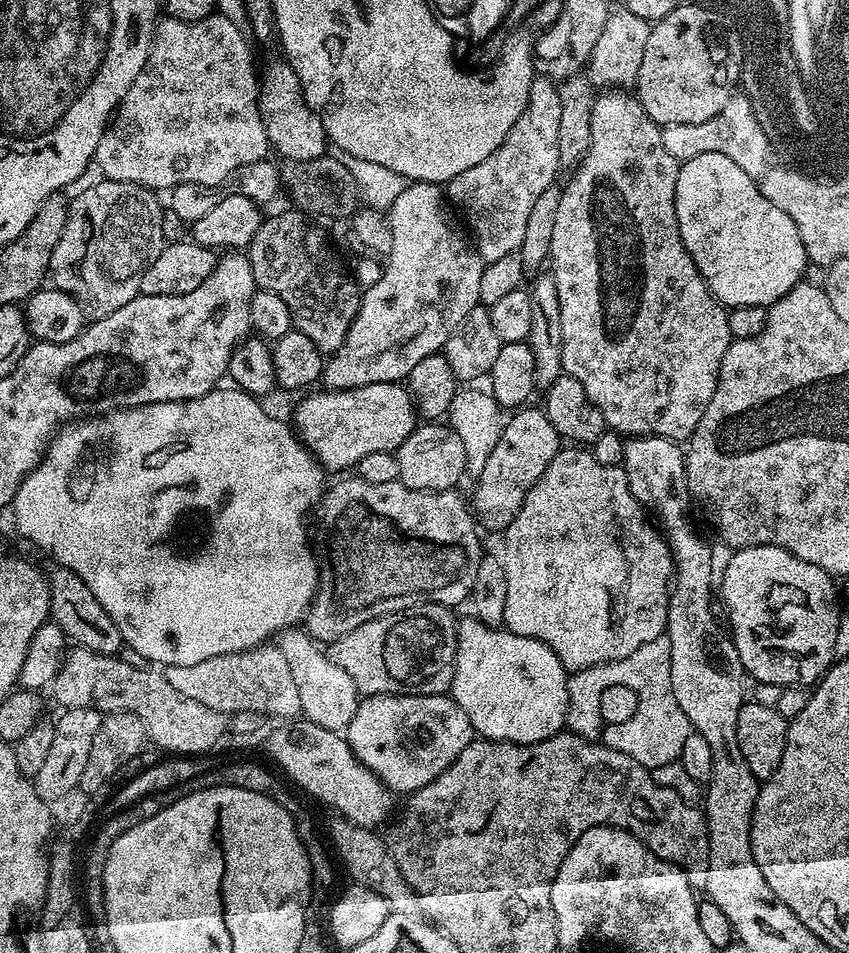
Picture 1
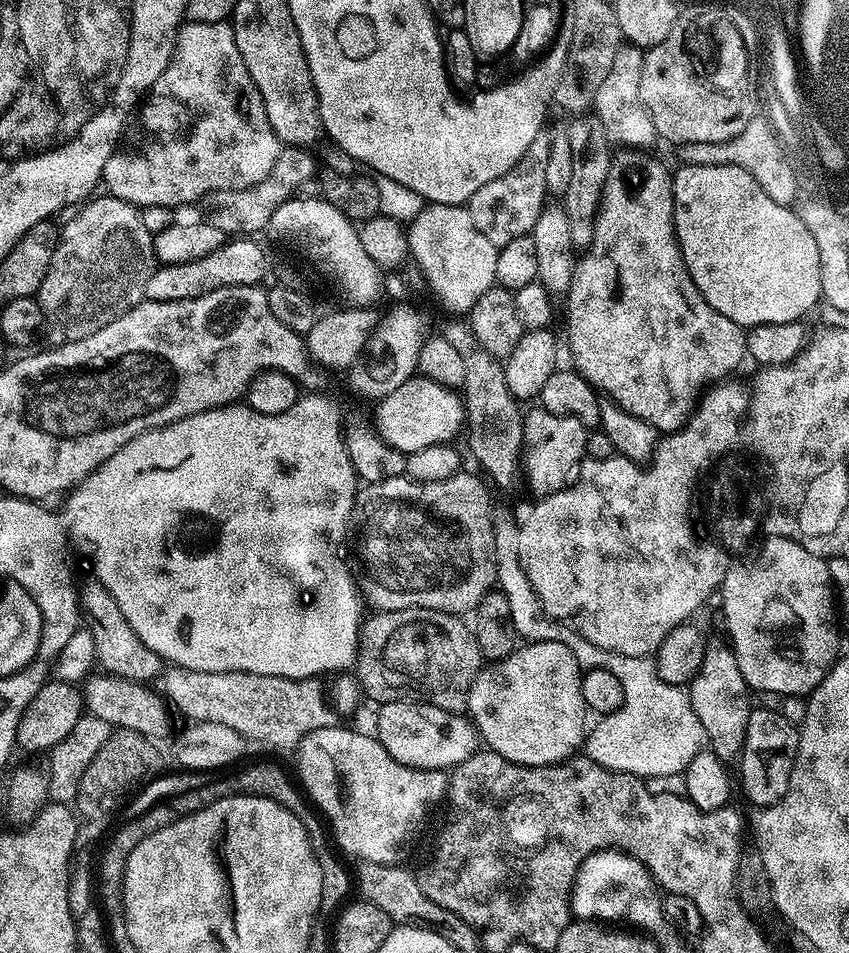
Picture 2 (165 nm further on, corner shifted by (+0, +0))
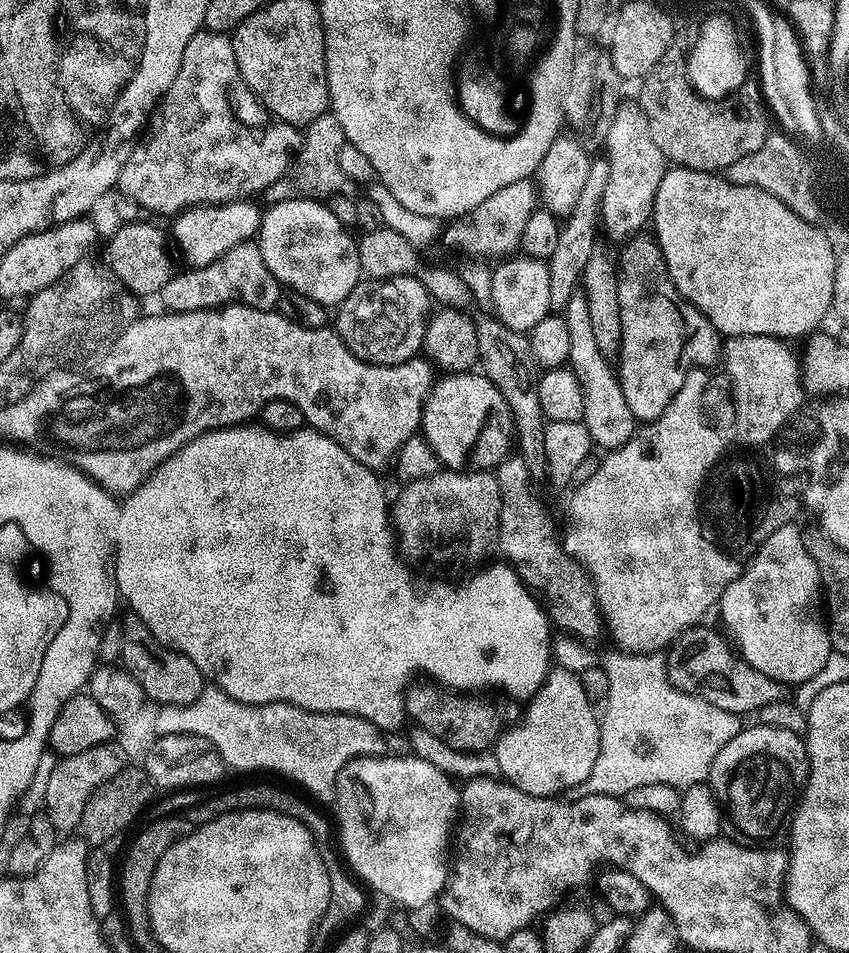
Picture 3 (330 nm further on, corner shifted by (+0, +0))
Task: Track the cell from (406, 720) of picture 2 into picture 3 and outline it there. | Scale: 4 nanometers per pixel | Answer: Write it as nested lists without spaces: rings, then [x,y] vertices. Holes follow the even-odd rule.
[[[249,422],[238,424],[235,428],[219,428],[213,432],[202,434],[198,438],[191,440],[186,446],[179,448],[170,458],[166,458],[166,462],[159,464],[133,492],[123,497],[120,504],[120,517],[116,523],[114,533],[114,579],[116,581],[117,593],[122,597],[123,603],[124,600],[128,603],[127,607],[130,611],[138,618],[142,618],[142,622],[146,622],[150,634],[154,634],[157,642],[182,653],[186,658],[190,658],[190,662],[194,662],[194,666],[198,666],[198,670],[203,676],[209,681],[215,682],[223,692],[230,694],[230,698],[234,698],[238,702],[246,702],[247,704],[282,702],[283,704],[293,704],[299,708],[305,708],[311,712],[352,712],[355,716],[361,716],[370,722],[374,722],[374,726],[378,726],[381,732],[391,734],[391,732],[398,731],[403,724],[406,724],[404,693],[413,679],[411,676],[415,668],[421,668],[424,672],[432,672],[431,679],[433,681],[441,682],[454,690],[505,688],[516,700],[521,700],[521,702],[531,700],[532,695],[544,684],[544,680],[548,677],[550,671],[550,665],[554,660],[554,636],[553,633],[548,633],[548,622],[550,626],[550,620],[544,617],[544,612],[540,609],[541,601],[533,595],[528,585],[520,579],[520,575],[515,568],[504,562],[499,562],[500,564],[494,565],[493,568],[488,568],[485,572],[478,573],[473,580],[468,581],[462,588],[440,588],[437,592],[426,593],[425,596],[420,592],[416,592],[415,586],[412,585],[412,578],[407,572],[409,569],[406,567],[405,561],[398,555],[398,544],[394,539],[394,529],[390,523],[390,500],[389,497],[388,500],[384,497],[384,488],[380,485],[380,479],[381,477],[373,472],[371,468],[362,466],[362,462],[350,458],[350,454],[346,454],[346,450],[342,450],[342,446],[338,446],[338,442],[334,442],[329,436],[316,431],[315,428],[305,426],[293,432],[272,432],[259,423]]]

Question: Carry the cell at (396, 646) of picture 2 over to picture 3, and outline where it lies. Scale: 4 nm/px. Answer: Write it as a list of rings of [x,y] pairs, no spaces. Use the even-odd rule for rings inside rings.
[[[436,682],[413,683],[404,693],[404,710],[409,721],[419,727],[438,734],[442,742],[463,752],[487,752],[501,734],[502,723],[496,708],[480,694],[465,694],[460,690],[449,690]]]

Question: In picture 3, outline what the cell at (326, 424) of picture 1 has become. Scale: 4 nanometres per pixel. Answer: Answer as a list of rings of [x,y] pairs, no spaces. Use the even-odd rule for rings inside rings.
[[[476,370],[441,375],[424,398],[420,426],[437,461],[453,472],[495,469],[514,444],[512,412],[506,399],[502,398],[494,382]]]

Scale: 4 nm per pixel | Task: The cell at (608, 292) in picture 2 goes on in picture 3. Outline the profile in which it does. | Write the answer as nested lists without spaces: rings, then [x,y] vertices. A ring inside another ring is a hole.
[[[644,235],[632,236],[618,252],[618,306],[622,314],[618,375],[626,406],[630,406],[637,421],[651,422],[682,390],[688,372],[717,363],[722,336],[674,286],[662,250],[651,235]]]

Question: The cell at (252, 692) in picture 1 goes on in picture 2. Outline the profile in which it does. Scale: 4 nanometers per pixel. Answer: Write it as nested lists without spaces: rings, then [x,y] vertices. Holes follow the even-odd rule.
[[[172,666],[163,673],[163,680],[165,692],[163,695],[167,703],[175,711],[177,708],[185,716],[185,721],[222,722],[222,726],[230,726],[230,730],[238,730],[238,734],[243,736],[245,741],[257,740],[258,743],[269,744],[272,748],[295,749],[304,736],[316,730],[331,728],[337,723],[336,712],[328,705],[328,700],[324,697],[323,690],[320,689],[321,681],[316,678],[291,680],[290,678],[274,678],[266,674],[199,672]]]

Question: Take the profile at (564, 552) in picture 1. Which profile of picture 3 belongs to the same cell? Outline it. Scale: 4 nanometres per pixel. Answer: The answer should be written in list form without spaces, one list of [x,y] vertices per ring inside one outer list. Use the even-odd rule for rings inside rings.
[[[730,336],[723,341],[722,344],[722,364],[724,360],[724,368],[709,370],[696,368],[694,371],[688,372],[686,382],[682,382],[682,390],[678,390],[678,394],[674,394],[674,398],[670,402],[670,406],[666,406],[666,410],[656,420],[645,423],[643,426],[637,427],[637,430],[621,448],[611,449],[601,459],[598,470],[590,478],[586,478],[586,482],[576,484],[574,490],[576,493],[572,496],[572,501],[568,504],[568,533],[563,533],[562,543],[567,550],[568,555],[572,556],[591,580],[592,589],[596,592],[596,605],[600,608],[603,627],[606,632],[612,635],[612,640],[617,649],[623,650],[629,654],[637,652],[658,652],[663,653],[665,649],[672,644],[673,640],[688,628],[697,627],[701,623],[700,620],[708,611],[715,609],[719,605],[722,594],[726,590],[726,586],[730,586],[730,582],[736,580],[736,568],[717,555],[709,544],[701,539],[699,528],[696,522],[696,488],[700,483],[700,478],[704,474],[704,470],[708,468],[716,457],[719,448],[722,448],[726,442],[732,440],[752,440],[753,437],[760,439],[768,436],[773,428],[780,424],[783,416],[787,412],[791,412],[795,408],[796,402],[799,400],[799,388],[796,385],[796,374],[799,370],[794,369],[792,357],[795,351],[791,347],[784,344],[783,339],[774,336]]]

